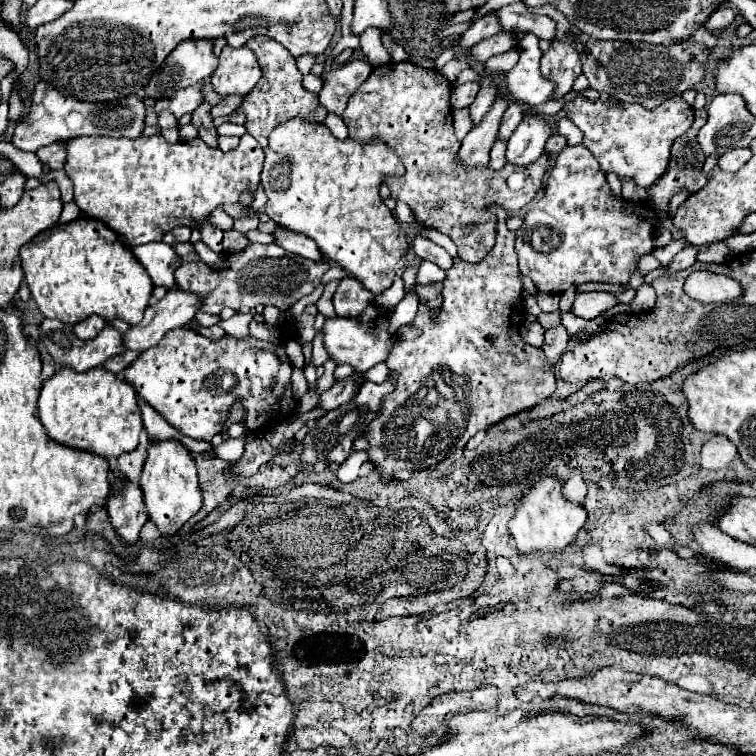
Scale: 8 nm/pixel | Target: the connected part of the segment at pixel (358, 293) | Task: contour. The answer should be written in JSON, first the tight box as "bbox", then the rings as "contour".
{"bbox":[333,278,373,316],"contour":[[[347,278],[339,282],[333,304],[339,316],[357,316],[371,300],[373,296],[363,286],[359,286],[355,278]]]}

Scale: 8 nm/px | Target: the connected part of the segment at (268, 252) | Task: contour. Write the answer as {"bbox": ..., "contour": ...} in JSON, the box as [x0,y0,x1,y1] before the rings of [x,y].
{"bbox":[173,242,329,314],"contour":[[[189,242],[175,244],[173,248],[183,258],[183,264],[175,272],[177,288],[203,296],[201,310],[207,314],[219,314],[225,306],[233,310],[253,310],[257,304],[273,304],[285,312],[297,300],[311,294],[321,284],[321,276],[329,270],[327,262],[313,262],[295,256],[277,244],[251,244],[243,252],[227,256],[227,268],[223,270],[205,264]]]}

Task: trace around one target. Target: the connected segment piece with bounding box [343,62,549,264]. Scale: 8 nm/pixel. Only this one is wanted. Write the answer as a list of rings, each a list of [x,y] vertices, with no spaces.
[[[391,62],[373,68],[369,78],[349,98],[343,122],[353,140],[381,138],[389,144],[405,166],[403,178],[387,180],[391,196],[407,202],[421,226],[449,236],[457,244],[461,260],[475,264],[495,246],[497,218],[489,206],[497,204],[509,212],[523,210],[543,184],[549,154],[543,152],[527,166],[505,164],[501,170],[463,166],[457,160],[461,142],[453,132],[451,90],[453,84],[437,70],[425,70],[411,62]]]

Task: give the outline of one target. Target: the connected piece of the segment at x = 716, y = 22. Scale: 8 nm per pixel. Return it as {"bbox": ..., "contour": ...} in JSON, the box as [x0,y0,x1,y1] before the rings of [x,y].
{"bbox":[705,6,737,34],"contour":[[[721,6],[715,10],[715,14],[707,20],[705,24],[705,30],[715,34],[715,32],[721,32],[725,28],[729,28],[737,18],[737,10],[735,8],[729,8],[729,6]]]}

